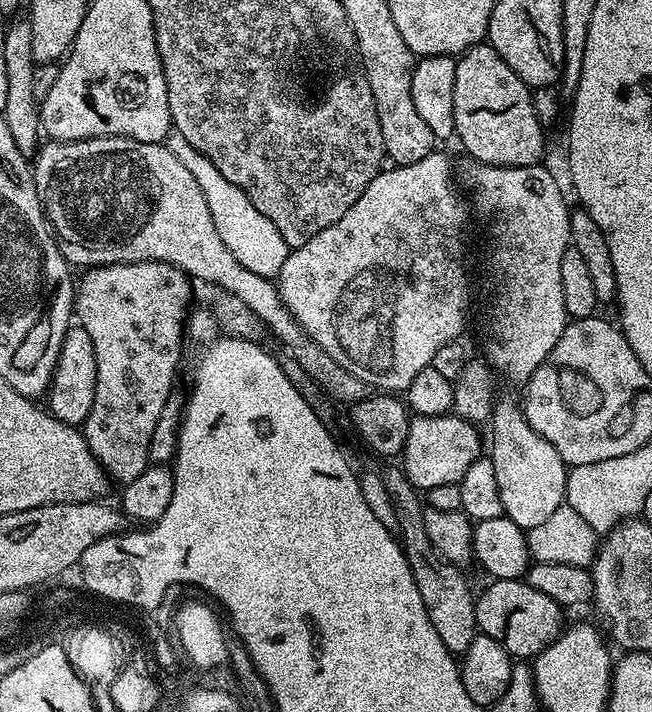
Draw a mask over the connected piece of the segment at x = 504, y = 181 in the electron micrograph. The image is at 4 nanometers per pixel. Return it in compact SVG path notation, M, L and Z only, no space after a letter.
M468 162L464 180L472 187L471 203L484 216L496 216L489 226L492 235L492 268L500 281L496 284L496 309L492 312L492 329L484 344L483 359L499 375L508 380L527 381L529 376L546 362L550 350L558 346L562 330L570 323L566 302L562 298L562 254L570 246L570 207L564 201L560 184L544 169L543 163L517 168L503 168L500 164Z

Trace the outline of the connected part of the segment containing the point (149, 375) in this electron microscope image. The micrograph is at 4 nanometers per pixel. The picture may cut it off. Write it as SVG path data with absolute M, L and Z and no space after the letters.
M147 260L146 262L138 262L137 264L103 264L100 268L89 268L83 273L84 277L79 277L78 283L74 288L74 316L78 321L79 327L86 330L86 334L90 334L90 342L94 342L94 358L96 359L96 385L94 386L94 406L90 406L90 414L84 420L82 425L82 431L86 442L90 446L90 450L94 454L94 458L98 458L100 463L104 465L104 471L108 473L109 477L113 481L120 480L121 485L129 484L137 480L139 476L146 471L150 466L150 461L148 455L150 454L150 440L154 435L154 426L158 425L158 418L161 417L162 406L166 406L166 402L174 394L174 388L172 388L172 383L176 380L176 367L180 364L180 355L184 352L184 340L186 341L186 321L190 315L190 307L188 308L188 303L192 300L192 287L194 287L193 281L190 277L184 273L180 268L176 268L173 264L163 264L157 260Z

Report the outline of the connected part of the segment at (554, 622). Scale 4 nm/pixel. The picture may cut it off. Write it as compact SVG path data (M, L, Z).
M524 578L519 580L492 580L489 585L489 588L481 596L479 593L475 597L476 627L483 635L494 638L494 642L498 642L498 646L505 648L509 656L513 658L535 658L539 652L546 650L560 637L560 633L566 627L566 619L564 620L566 612L558 602L554 602L554 598L546 598L546 594L534 590Z

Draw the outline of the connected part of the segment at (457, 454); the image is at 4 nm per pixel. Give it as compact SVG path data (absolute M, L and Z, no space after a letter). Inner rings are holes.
M455 414L443 416L413 415L408 422L402 467L417 490L427 490L443 484L459 484L470 466L481 459L477 425Z

